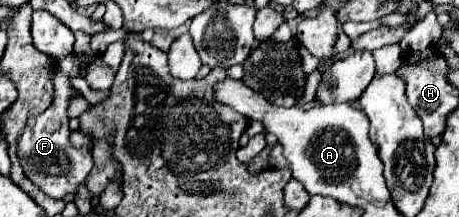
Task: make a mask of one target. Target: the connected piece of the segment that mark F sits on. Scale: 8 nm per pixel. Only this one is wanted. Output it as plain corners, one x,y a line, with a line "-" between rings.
60,69
52,73
54,83
54,103
40,115
30,117
26,123
26,129
22,133
22,139
18,141
18,153
24,165
26,177
42,189
52,199
64,199
70,193
76,193
78,187
84,183
86,175
92,169
92,153
84,149
74,149
70,145
70,129
68,129
68,99
74,93
68,75
62,75

